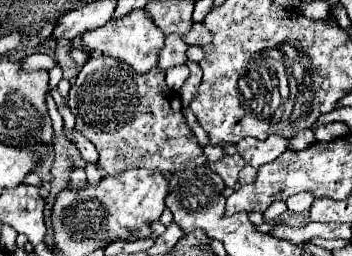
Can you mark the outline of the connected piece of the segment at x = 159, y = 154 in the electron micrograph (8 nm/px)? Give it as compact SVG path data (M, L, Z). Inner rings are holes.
M92 56L82 70L78 72L70 96L68 96L68 106L70 112L76 116L76 130L86 136L98 150L98 166L106 174L120 174L124 170L134 170L134 168L146 168L146 170L158 170L158 172L174 172L174 170L186 170L186 168L196 168L196 166L212 166L216 170L226 186L234 186L238 182L238 172L244 166L244 160L234 154L234 156L224 156L216 164L208 164L208 160L202 154L202 146L196 142L192 136L184 114L180 110L180 94L170 90L164 82L164 72L156 66L146 74L136 74L128 64L110 58L110 56Z

